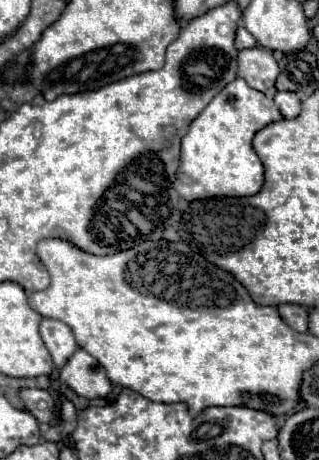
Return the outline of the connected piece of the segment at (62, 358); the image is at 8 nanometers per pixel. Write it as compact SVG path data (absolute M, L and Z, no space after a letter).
M41 319L41 325L39 325L39 333L41 333L41 339L45 343L45 347L49 349L53 361L57 367L63 367L65 361L75 353L77 349L77 343L75 343L75 337L71 333L71 329L63 323L63 321L57 321L57 319Z

